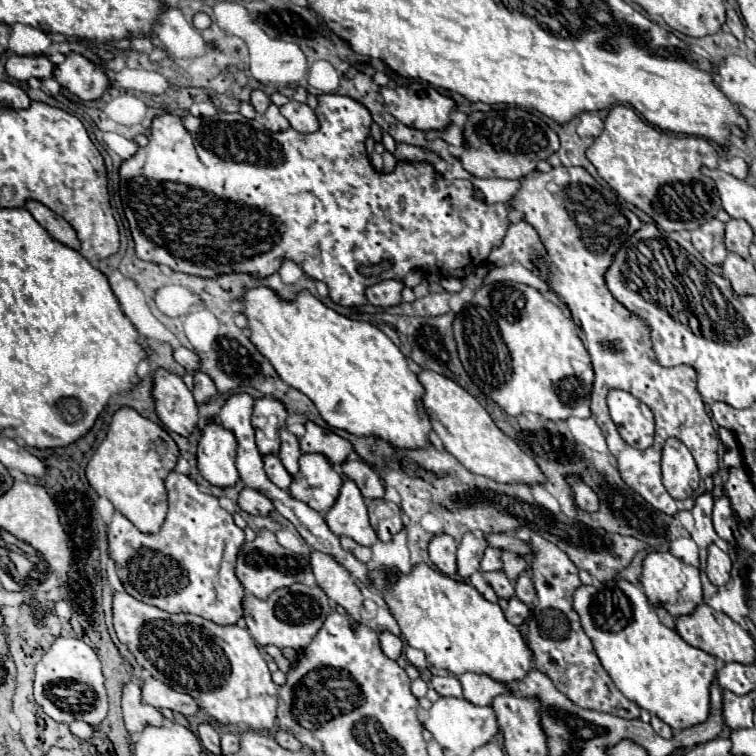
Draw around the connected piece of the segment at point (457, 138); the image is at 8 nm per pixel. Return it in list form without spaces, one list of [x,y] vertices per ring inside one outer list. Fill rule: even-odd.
[[[450,124],[446,130],[442,130],[442,138],[452,144],[452,146],[462,146],[462,128],[458,128],[456,124]]]

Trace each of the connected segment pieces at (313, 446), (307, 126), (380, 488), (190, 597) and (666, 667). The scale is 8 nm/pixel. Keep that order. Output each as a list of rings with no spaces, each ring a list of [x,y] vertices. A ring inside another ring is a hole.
[[[306,422],[306,434],[300,438],[302,452],[318,452],[324,454],[332,464],[342,464],[352,452],[352,444],[334,434],[328,428],[320,428],[314,422]]]
[[[290,100],[288,104],[280,106],[280,112],[290,122],[290,126],[302,134],[318,130],[318,120],[316,120],[314,112],[308,108],[308,104],[300,104],[296,100]]]
[[[356,458],[356,462],[344,462],[342,472],[356,482],[364,498],[382,498],[384,496],[384,484],[378,476],[378,472],[368,464]]]
[[[170,472],[166,478],[166,490],[168,490],[168,514],[164,524],[160,526],[160,532],[156,534],[140,532],[138,528],[134,528],[134,524],[130,524],[130,520],[126,520],[126,516],[114,512],[112,522],[108,524],[110,528],[108,554],[110,558],[114,558],[118,578],[122,580],[130,596],[160,610],[188,612],[212,620],[216,624],[236,624],[236,620],[242,616],[244,588],[234,574],[234,562],[244,542],[244,532],[234,524],[232,514],[218,504],[216,496],[204,494],[198,488],[196,480],[192,480],[190,476]]]
[[[614,580],[602,586],[580,586],[574,594],[574,610],[578,612],[582,628],[592,640],[604,670],[626,698],[662,718],[672,726],[672,730],[692,728],[694,724],[702,724],[706,720],[710,710],[710,684],[716,676],[716,658],[684,642],[676,630],[666,628],[650,608],[650,602],[640,588],[628,580]]]

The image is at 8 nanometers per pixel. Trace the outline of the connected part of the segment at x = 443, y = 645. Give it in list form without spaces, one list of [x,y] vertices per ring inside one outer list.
[[[416,564],[410,574],[394,572],[394,568],[370,570],[376,592],[382,594],[394,614],[406,642],[426,652],[428,664],[446,668],[454,676],[464,672],[488,674],[494,680],[514,684],[532,668],[532,654],[514,624],[510,624],[498,604],[488,602],[468,582],[454,580],[428,564]]]

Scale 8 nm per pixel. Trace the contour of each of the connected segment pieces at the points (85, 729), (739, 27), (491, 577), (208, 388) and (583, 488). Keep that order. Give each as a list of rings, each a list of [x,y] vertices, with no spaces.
[[[74,720],[74,722],[70,724],[70,732],[72,732],[74,736],[78,736],[78,738],[86,740],[86,738],[90,738],[90,736],[92,736],[94,728],[92,728],[88,722],[82,722],[82,720]]]
[[[728,8],[728,10],[726,10],[726,24],[728,24],[730,32],[732,32],[738,40],[742,40],[742,42],[744,42],[744,38],[746,38],[744,24],[742,24],[742,20],[740,20],[740,16],[736,14],[736,10],[734,10],[734,8]]]
[[[502,570],[486,572],[484,578],[486,578],[486,582],[494,588],[494,592],[496,592],[500,598],[512,598],[512,596],[514,596],[514,584],[508,580],[508,576],[506,576]]]
[[[196,372],[194,374],[194,398],[198,404],[210,400],[214,394],[216,394],[216,388],[214,388],[214,380],[210,380],[210,376],[206,376],[204,372]]]
[[[568,476],[568,484],[572,488],[574,494],[574,502],[580,510],[586,512],[596,512],[600,508],[600,500],[598,494],[580,478],[580,476]]]

